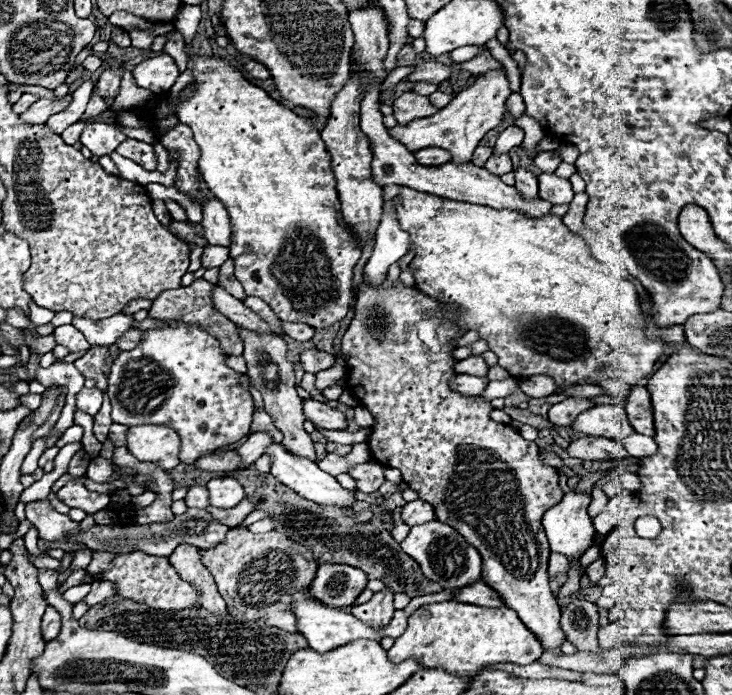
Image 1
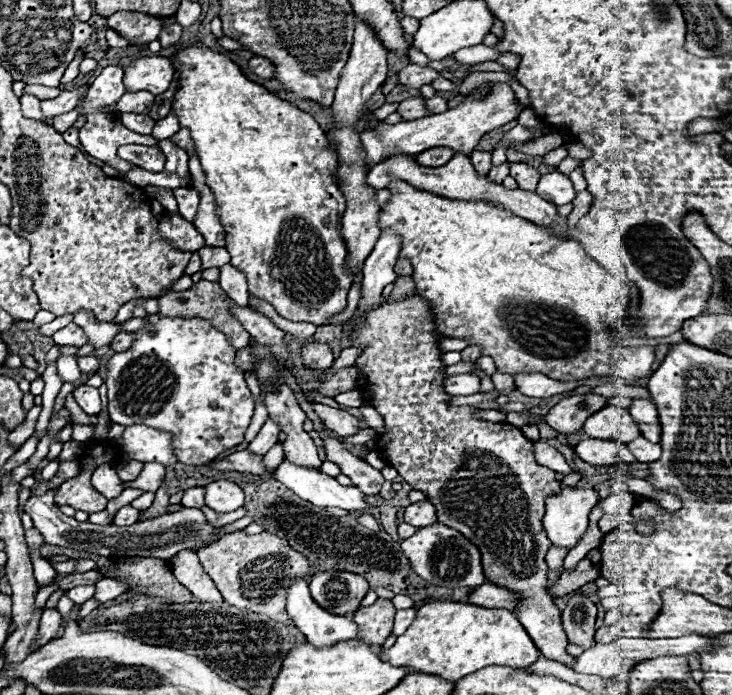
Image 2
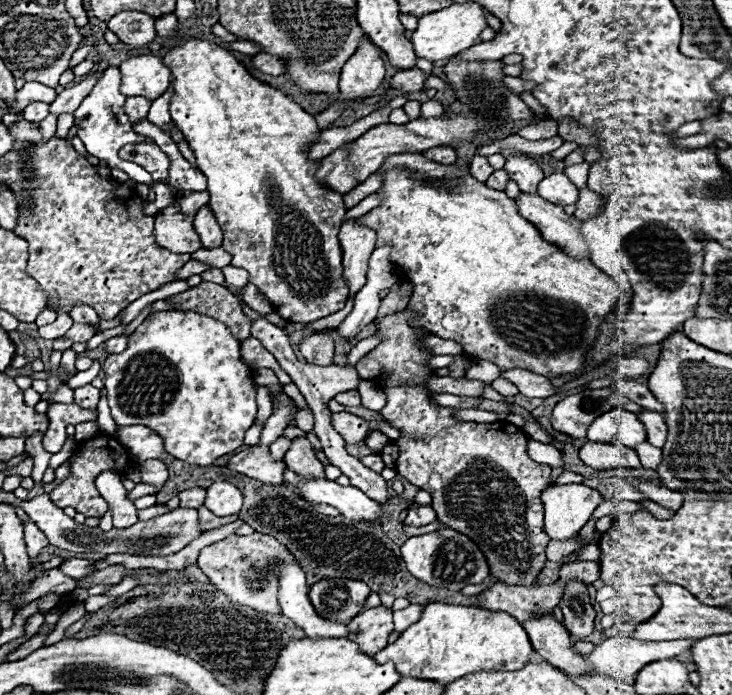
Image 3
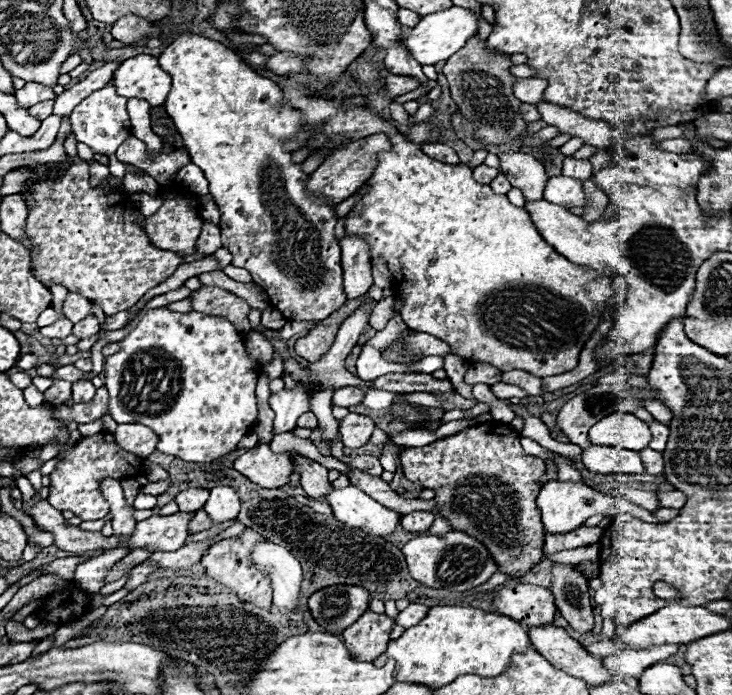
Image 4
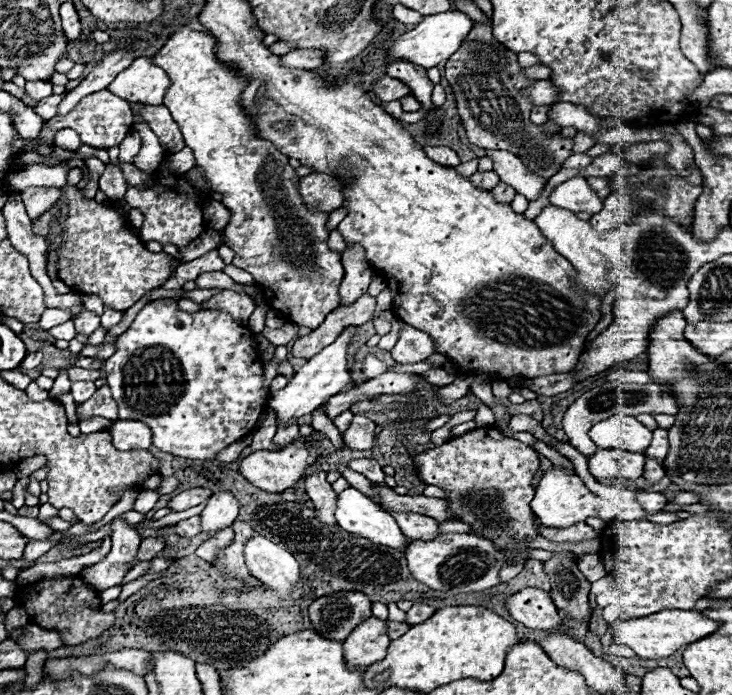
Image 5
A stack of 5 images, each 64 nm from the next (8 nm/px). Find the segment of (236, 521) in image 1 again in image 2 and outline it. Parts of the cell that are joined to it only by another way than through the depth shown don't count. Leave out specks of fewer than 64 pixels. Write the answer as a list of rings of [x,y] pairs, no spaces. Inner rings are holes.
[[[244,506],[238,508],[236,512],[228,512],[228,514],[218,514],[218,512],[214,512],[212,508],[202,508],[202,512],[206,514],[208,522],[214,524],[214,526],[226,526],[226,524],[232,524],[232,522],[240,520],[242,516],[246,516],[246,508],[244,508]]]

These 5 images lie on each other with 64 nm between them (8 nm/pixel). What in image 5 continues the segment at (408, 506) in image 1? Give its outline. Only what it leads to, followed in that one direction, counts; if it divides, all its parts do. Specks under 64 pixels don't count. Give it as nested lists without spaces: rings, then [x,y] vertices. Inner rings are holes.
[[[392,512],[392,516],[398,520],[404,536],[408,536],[410,540],[430,540],[440,536],[438,522],[430,516],[416,512]]]

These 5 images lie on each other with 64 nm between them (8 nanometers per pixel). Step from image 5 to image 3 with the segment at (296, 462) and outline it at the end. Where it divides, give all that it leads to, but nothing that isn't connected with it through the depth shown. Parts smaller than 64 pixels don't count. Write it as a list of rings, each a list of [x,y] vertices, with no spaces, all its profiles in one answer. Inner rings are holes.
[[[250,446],[244,452],[234,454],[226,468],[246,474],[250,478],[256,478],[264,484],[282,484],[282,472],[284,472],[284,462],[274,462],[270,460],[268,448],[260,448],[260,446]]]

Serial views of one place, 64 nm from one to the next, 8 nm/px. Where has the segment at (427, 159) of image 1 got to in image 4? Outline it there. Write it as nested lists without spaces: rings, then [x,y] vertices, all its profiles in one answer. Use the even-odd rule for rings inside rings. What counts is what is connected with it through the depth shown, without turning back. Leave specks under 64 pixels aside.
[[[428,144],[428,146],[424,146],[422,150],[424,150],[426,156],[430,156],[430,158],[434,158],[434,160],[438,160],[438,162],[458,164],[456,152],[454,152],[450,146],[446,146],[446,144]]]

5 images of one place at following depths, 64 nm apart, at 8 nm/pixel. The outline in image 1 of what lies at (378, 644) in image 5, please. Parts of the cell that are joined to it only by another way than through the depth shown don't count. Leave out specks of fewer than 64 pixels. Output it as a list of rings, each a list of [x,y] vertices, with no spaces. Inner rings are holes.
[[[386,586],[382,592],[374,592],[374,596],[366,604],[354,606],[352,614],[358,616],[358,620],[364,620],[366,624],[386,626],[394,610],[394,592]]]

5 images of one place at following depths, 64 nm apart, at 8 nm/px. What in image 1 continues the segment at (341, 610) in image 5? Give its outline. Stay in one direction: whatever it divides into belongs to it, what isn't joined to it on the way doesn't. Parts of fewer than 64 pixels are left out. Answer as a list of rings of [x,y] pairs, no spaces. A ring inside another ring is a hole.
[[[322,564],[316,580],[312,582],[312,594],[330,608],[342,608],[354,604],[360,592],[366,588],[368,576],[348,564]]]

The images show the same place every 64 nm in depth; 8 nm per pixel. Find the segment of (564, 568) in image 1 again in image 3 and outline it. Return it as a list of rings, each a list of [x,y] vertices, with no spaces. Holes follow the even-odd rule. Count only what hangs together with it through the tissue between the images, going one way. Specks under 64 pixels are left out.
[[[572,538],[572,540],[566,540],[566,542],[556,542],[556,540],[550,540],[550,544],[546,546],[546,558],[550,562],[556,562],[556,564],[562,564],[564,556],[572,554],[578,546],[580,546],[580,538]]]

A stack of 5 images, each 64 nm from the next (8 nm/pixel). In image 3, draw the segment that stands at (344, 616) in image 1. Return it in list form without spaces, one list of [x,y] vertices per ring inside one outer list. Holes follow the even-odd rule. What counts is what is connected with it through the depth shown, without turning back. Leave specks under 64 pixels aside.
[[[294,564],[284,566],[280,572],[278,600],[282,606],[282,614],[288,616],[294,624],[298,624],[306,632],[306,636],[314,640],[342,638],[348,632],[346,624],[322,618],[314,610],[312,602],[308,600],[308,586],[306,586],[304,572]],[[410,604],[408,608],[398,610],[396,612],[396,630],[402,634],[410,624],[418,622],[420,614],[422,614],[422,606],[418,606],[418,604]]]

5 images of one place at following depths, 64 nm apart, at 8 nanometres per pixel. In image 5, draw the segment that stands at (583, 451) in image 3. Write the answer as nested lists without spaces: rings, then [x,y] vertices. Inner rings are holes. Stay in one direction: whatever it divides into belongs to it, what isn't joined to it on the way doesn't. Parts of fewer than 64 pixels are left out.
[[[598,448],[588,456],[588,470],[594,478],[628,478],[636,480],[642,476],[644,454],[626,452],[622,448]]]

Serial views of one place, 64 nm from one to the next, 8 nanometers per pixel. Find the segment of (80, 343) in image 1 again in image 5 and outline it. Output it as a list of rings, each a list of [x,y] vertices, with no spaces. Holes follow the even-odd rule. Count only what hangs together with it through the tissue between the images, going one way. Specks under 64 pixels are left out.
[[[84,310],[84,312],[82,312],[78,318],[74,318],[73,321],[78,334],[90,336],[96,328],[100,328],[100,316],[96,316],[96,314],[90,312],[90,310]]]

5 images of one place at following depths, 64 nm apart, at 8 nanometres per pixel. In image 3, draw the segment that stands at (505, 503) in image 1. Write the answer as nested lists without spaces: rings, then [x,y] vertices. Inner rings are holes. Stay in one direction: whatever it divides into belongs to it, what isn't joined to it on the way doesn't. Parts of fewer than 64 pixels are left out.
[[[404,308],[396,314],[386,314],[380,320],[374,320],[376,324],[374,334],[380,336],[380,344],[372,352],[368,352],[368,358],[374,358],[380,364],[380,374],[374,378],[378,386],[394,380],[400,382],[398,386],[390,388],[382,386],[382,392],[386,394],[386,406],[382,408],[382,416],[392,428],[398,428],[402,432],[400,438],[394,440],[398,448],[396,470],[410,484],[432,494],[432,508],[436,510],[438,520],[442,524],[466,534],[482,548],[490,568],[490,576],[512,586],[536,586],[536,578],[540,576],[546,564],[544,548],[550,542],[542,524],[544,506],[540,500],[540,492],[554,486],[550,482],[552,468],[546,464],[538,464],[528,456],[526,452],[528,436],[522,432],[522,428],[510,422],[502,424],[502,420],[492,424],[462,422],[454,418],[456,408],[438,406],[432,400],[432,392],[428,390],[426,380],[430,380],[430,376],[436,376],[436,370],[428,366],[434,354],[424,346],[424,336],[428,332],[410,326],[410,318],[416,318],[416,312]],[[554,614],[534,616],[524,622],[524,628],[540,658],[570,674],[592,674],[588,662],[580,654],[572,652],[570,634]]]

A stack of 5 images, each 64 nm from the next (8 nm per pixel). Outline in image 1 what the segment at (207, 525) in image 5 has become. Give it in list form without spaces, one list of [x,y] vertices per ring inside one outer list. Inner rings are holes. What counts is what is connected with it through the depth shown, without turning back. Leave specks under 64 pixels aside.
[[[232,476],[212,478],[206,484],[206,488],[210,492],[212,506],[218,506],[218,508],[232,508],[232,506],[236,506],[244,498],[244,488]]]

